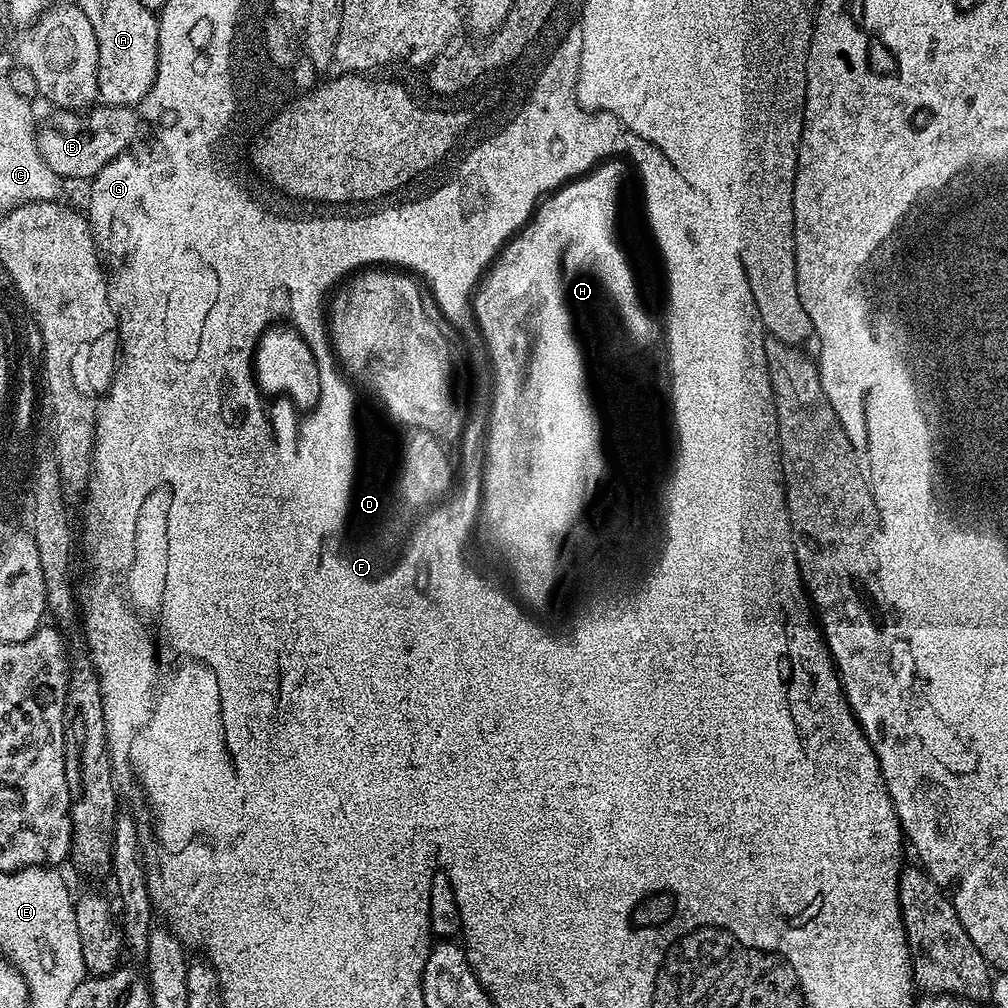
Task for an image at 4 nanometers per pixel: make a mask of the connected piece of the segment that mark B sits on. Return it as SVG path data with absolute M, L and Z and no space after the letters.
M93 106L83 114L76 110L53 113L45 124L39 125L36 141L46 166L65 181L91 181L113 159L125 155L120 144L124 144L124 140L128 142L128 132L124 132L124 124L128 124L128 106Z

